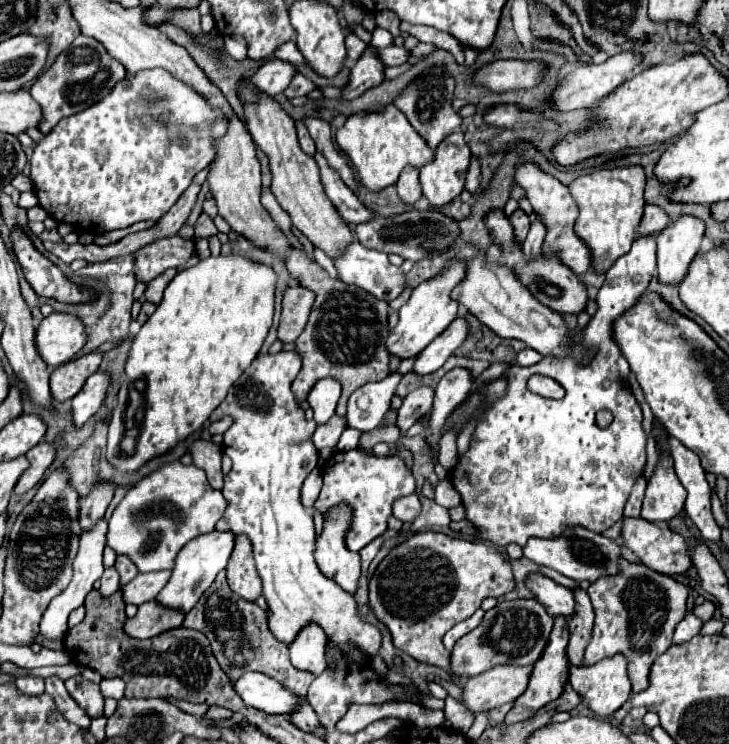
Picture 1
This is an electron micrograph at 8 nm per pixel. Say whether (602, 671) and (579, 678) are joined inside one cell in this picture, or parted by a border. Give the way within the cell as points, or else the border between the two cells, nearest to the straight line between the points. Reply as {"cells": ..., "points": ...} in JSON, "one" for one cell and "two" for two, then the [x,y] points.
{"cells":"one","points":[[590,671]]}

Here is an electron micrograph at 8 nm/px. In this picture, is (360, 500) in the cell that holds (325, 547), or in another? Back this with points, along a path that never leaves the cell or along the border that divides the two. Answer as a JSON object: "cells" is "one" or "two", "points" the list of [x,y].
{"cells":"two","points":[[324,517],[337,504],[349,504],[353,509],[353,521],[352,528],[347,532],[345,538],[346,545],[350,551],[359,552]]}

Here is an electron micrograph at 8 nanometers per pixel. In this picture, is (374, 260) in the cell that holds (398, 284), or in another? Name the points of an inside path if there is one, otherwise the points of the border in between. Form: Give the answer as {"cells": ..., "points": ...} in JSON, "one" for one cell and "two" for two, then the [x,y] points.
{"cells":"one","points":[[382,276]]}

